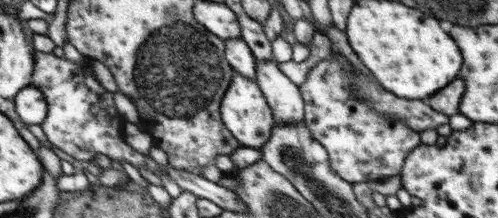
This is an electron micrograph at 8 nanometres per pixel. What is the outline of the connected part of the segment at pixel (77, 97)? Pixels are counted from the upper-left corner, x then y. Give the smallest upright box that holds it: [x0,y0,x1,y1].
[31,51,159,175]

